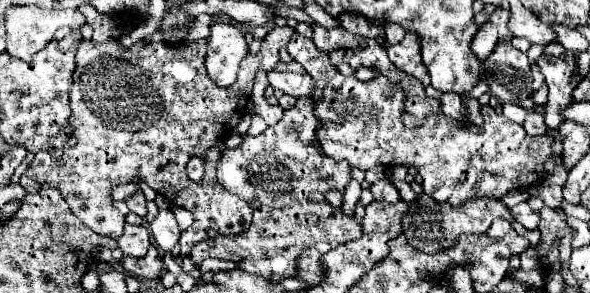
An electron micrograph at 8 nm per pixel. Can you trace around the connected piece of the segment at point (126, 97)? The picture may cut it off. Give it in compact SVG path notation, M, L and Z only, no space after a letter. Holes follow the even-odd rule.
M276 26L264 40L262 50L256 56L246 56L244 64L240 64L238 80L228 88L218 88L206 74L204 68L204 40L196 42L182 42L182 44L168 44L168 42L138 42L132 48L124 48L118 40L110 38L108 42L94 44L82 40L78 44L78 64L74 70L74 82L70 86L70 126L74 136L78 136L78 144L68 148L66 156L55 160L46 151L39 151L34 156L30 168L22 174L20 184L26 190L34 190L36 184L46 182L58 188L72 208L72 212L82 218L92 230L106 234L110 238L118 238L122 232L122 214L114 208L112 190L120 184L128 182L144 182L162 194L168 202L188 208L194 214L194 224L190 230L182 232L180 236L180 256L186 258L192 246L200 240L214 238L214 236L230 236L242 234L248 230L252 222L252 208L240 198L226 192L216 180L216 162L220 158L220 148L212 148L218 138L228 136L240 120L240 112L250 100L252 86L256 72L260 68L270 70L279 62L279 49L288 44L294 28L290 26ZM190 156L202 156L206 160L206 174L200 184L194 184L186 176L186 162Z

